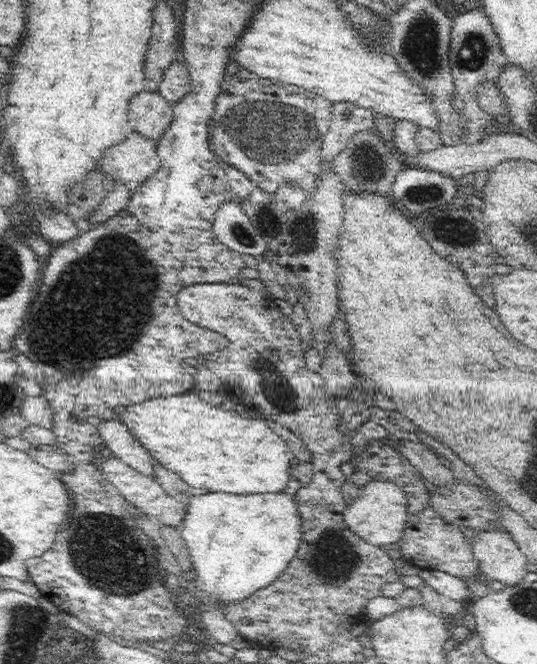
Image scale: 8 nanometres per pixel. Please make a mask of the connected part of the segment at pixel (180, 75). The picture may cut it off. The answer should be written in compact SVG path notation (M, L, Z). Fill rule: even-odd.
M173 62L166 68L159 84L159 94L173 104L184 99L193 89L191 74L185 62Z

